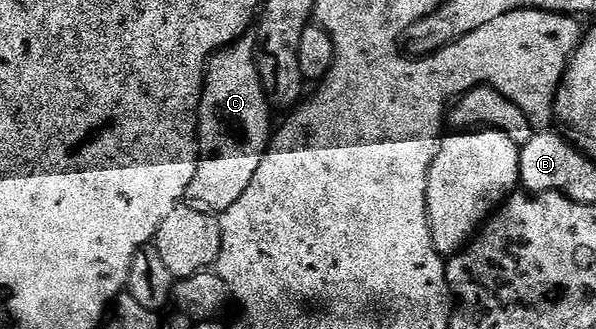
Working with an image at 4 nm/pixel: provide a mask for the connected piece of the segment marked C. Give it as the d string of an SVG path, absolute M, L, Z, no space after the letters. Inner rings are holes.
M246 34L209 57L209 66L205 69L205 86L201 90L201 106L197 110L197 169L187 193L194 205L220 214L243 198L243 190L247 190L251 178L255 178L271 144L269 115L269 99L265 96L257 69L257 37Z

